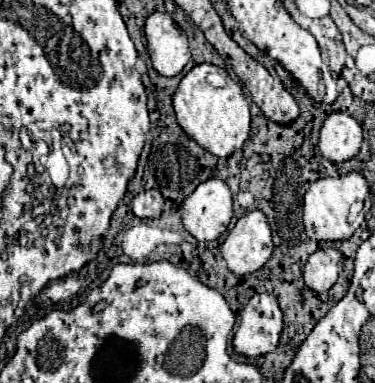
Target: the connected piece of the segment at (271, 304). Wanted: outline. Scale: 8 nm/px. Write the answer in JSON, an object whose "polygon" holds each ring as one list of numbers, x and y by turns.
{"polygon":[[254,294,240,314,240,326,234,334,234,350,246,358,258,358,274,352,282,332,282,310,276,296]]}

